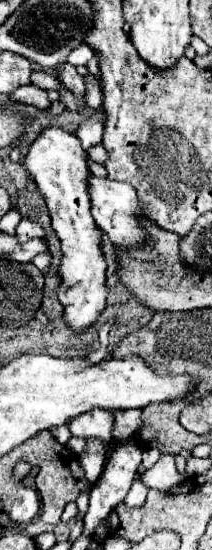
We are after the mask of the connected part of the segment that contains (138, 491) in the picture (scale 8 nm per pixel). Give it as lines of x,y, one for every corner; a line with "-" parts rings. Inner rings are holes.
135,480
123,504
125,504
125,506
129,506
129,508
137,508
137,506
141,506
141,504
145,502
145,496
147,496
147,486
143,486
141,482
137,482
137,480

